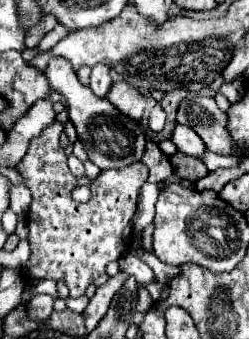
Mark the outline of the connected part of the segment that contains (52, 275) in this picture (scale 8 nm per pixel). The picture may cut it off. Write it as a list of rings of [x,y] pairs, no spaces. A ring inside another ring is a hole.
[[[61,123],[45,129],[43,137],[31,141],[27,157],[23,157],[19,163],[19,169],[33,195],[27,215],[31,259],[29,265],[23,267],[23,273],[25,277],[29,275],[31,281],[65,281],[69,295],[81,297],[85,289],[105,273],[105,267],[111,261],[119,261],[131,249],[131,219],[137,209],[139,189],[149,177],[149,169],[139,161],[127,169],[101,171],[95,181],[79,181],[69,170],[67,156],[60,147],[61,133]],[[81,183],[91,189],[91,199],[87,203],[71,201],[71,189]]]

